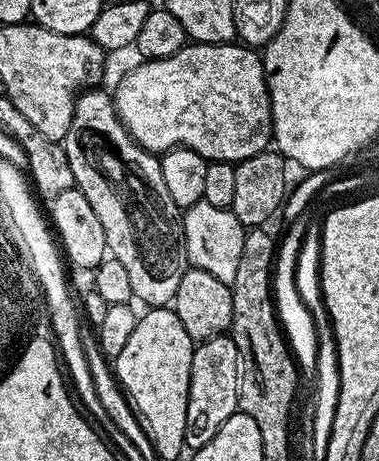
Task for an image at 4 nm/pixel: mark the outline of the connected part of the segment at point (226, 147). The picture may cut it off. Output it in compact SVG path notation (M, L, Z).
M238 42L230 43L196 43L182 47L173 57L164 59L148 59L140 62L140 67L135 67L119 83L119 88L113 91L115 101L115 111L119 115L119 120L123 123L123 128L141 144L146 151L162 153L171 150L173 147L188 147L193 149L193 153L201 153L201 157L212 163L239 163L242 159L253 157L257 153L268 150L272 146L271 138L271 102L269 101L269 89L267 88L267 78L263 72L263 61L258 50Z

